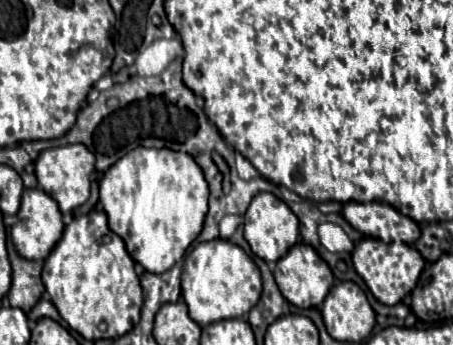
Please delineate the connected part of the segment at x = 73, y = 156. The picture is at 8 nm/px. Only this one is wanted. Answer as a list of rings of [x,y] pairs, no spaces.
[[[65,145],[65,147],[45,149],[35,161],[35,175],[39,187],[57,201],[61,213],[73,211],[89,199],[89,187],[91,187],[89,177],[93,171],[95,171],[95,157],[85,145]]]

